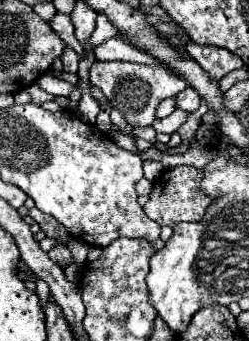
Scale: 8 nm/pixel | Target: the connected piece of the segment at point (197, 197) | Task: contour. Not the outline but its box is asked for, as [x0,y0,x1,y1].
[143,165,209,227]

